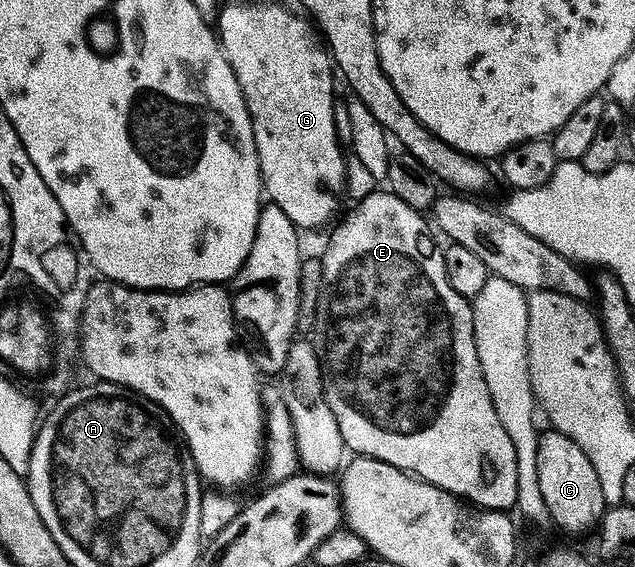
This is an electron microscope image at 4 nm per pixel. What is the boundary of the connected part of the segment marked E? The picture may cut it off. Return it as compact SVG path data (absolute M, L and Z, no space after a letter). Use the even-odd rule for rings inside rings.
M389 190L374 191L370 197L357 201L353 207L354 213L331 234L330 245L324 254L328 285L328 323L324 328L326 393L330 399L332 414L336 414L336 422L340 422L340 434L346 448L355 457L388 462L388 466L396 466L401 472L409 472L411 476L426 480L432 486L450 492L471 505L485 508L488 512L513 513L518 507L516 449L512 446L512 438L508 438L508 430L504 430L504 422L500 422L500 414L496 414L496 406L480 364L471 301L456 294L456 290L452 290L452 282L448 282L448 270L444 266L445 251L441 247L438 249L438 244L434 241L435 233L427 217L405 205Z

